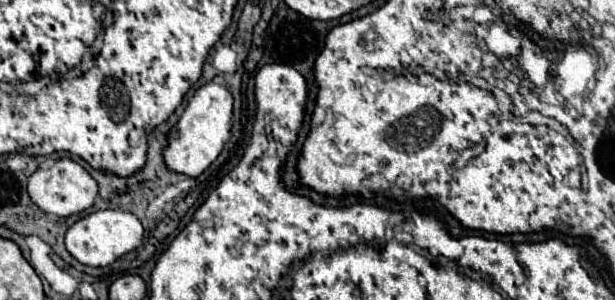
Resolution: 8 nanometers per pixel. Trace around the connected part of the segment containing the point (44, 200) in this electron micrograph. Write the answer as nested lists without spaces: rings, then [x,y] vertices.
[[[62,157],[62,159],[54,161],[54,165],[50,169],[38,169],[28,177],[28,193],[30,193],[30,199],[44,213],[68,217],[68,215],[74,215],[74,213],[80,213],[80,211],[92,207],[92,203],[98,195],[98,183],[92,179],[92,175],[82,165],[78,165],[70,157]]]

